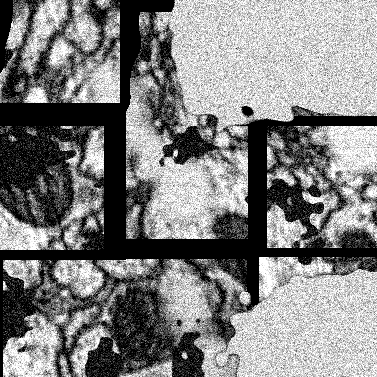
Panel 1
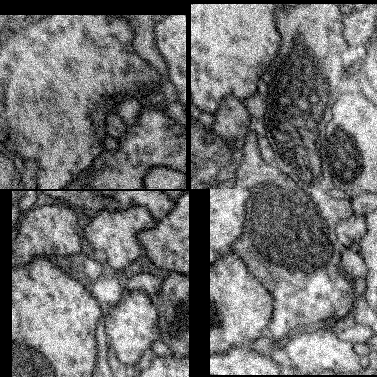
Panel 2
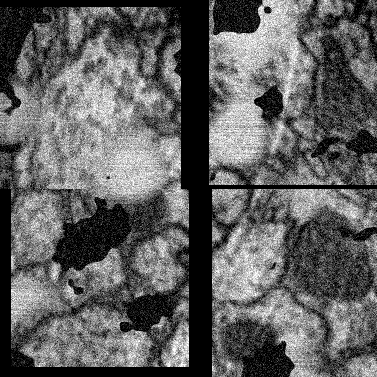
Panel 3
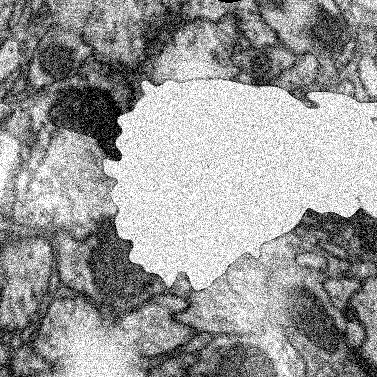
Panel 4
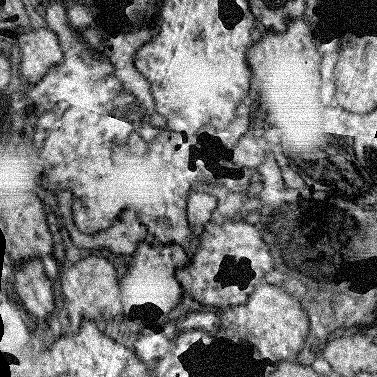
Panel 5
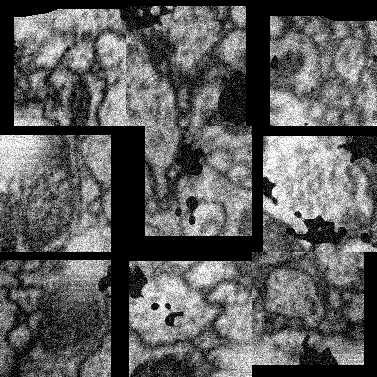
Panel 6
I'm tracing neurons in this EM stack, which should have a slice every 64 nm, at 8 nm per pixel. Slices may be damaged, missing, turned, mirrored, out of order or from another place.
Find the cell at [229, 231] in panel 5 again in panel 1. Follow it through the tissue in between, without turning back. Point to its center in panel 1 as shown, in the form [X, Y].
[284, 228]

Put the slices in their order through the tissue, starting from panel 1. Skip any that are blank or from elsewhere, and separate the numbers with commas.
1, 4, 6, 3, 2, 5

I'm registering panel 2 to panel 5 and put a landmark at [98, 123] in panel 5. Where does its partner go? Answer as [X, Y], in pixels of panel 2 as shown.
[69, 80]

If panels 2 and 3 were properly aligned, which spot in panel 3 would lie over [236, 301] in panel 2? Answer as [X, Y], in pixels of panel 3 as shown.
[282, 325]

